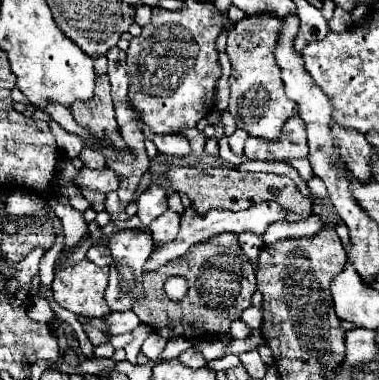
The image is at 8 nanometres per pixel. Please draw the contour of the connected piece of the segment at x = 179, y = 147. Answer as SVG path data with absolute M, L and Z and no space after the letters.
M140 123L140 129L144 131L146 139L152 139L158 147L160 153L164 155L170 155L170 157L188 157L190 155L190 143L184 135L168 135L168 137L152 137L152 133L148 133L148 127L144 127L144 123Z

